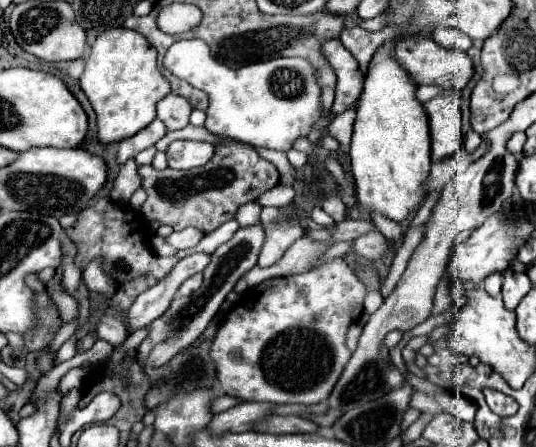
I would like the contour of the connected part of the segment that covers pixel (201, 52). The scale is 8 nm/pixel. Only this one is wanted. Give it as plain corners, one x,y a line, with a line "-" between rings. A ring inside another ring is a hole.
179,40
167,50
163,66
193,88
207,92
209,108
205,128
209,132
251,146
287,154
297,138
309,136
321,118
331,116
321,104
315,70
305,58
275,58
233,70
217,62
203,40

